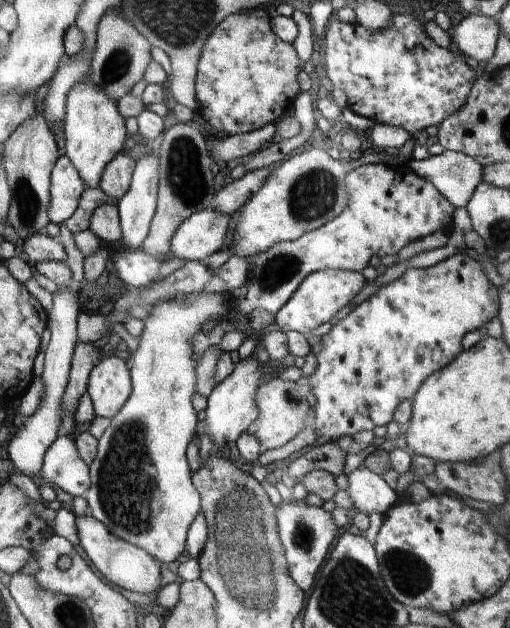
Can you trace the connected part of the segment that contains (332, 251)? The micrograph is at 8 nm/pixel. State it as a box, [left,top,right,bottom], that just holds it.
[234,166,456,317]

